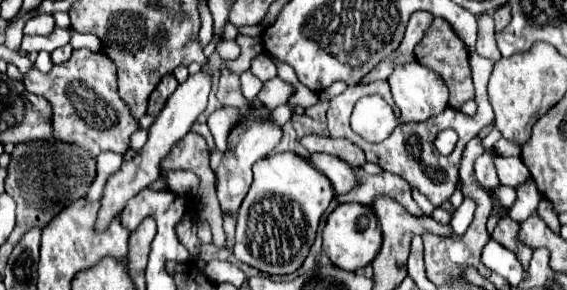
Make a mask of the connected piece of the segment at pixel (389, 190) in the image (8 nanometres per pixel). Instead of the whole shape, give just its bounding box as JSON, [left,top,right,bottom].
[338,169,422,215]

